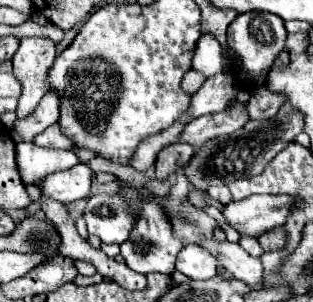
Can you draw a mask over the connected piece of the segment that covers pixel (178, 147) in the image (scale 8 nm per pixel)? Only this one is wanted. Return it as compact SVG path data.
M172 144L162 148L156 158L156 178L166 180L178 168L184 168L186 160L190 160L192 156L194 156L194 148L190 148L188 144Z

